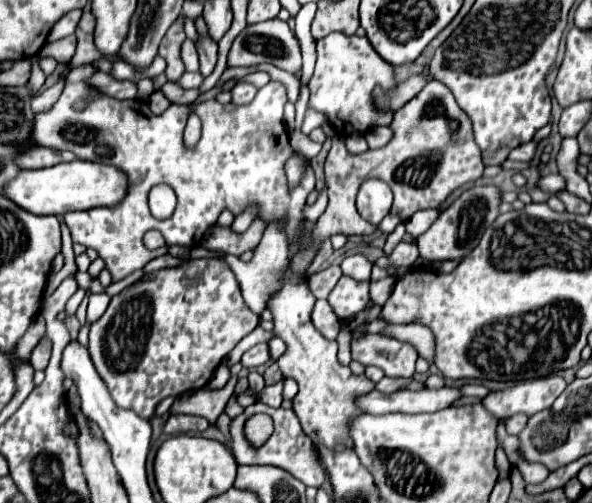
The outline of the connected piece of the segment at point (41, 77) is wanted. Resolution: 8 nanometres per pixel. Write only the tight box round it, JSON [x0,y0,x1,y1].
[29,55,46,94]

